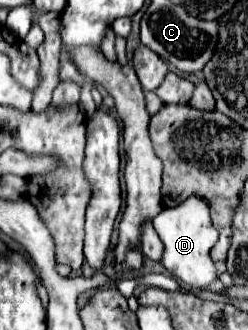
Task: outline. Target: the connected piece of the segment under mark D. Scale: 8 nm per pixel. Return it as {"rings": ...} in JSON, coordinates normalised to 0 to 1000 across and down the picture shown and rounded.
{"rings":[[[758,594],[734,618],[661,630],[621,661],[613,685],[661,733],[653,800],[677,824],[774,873],[831,873],[871,848],[871,812],[839,764],[879,733],[879,697],[847,673],[847,618],[815,594]]]}

